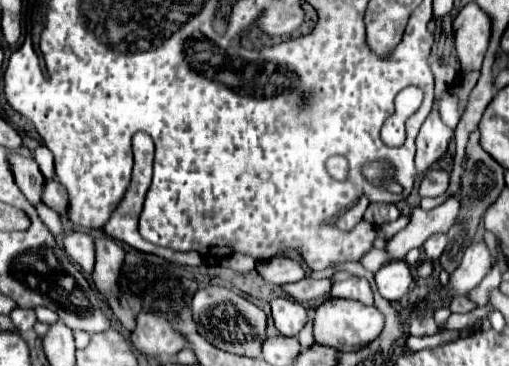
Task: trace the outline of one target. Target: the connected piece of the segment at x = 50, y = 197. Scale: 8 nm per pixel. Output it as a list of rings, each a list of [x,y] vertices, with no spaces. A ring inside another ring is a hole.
[[[55,180],[51,182],[45,182],[43,186],[43,202],[53,208],[55,212],[59,212],[61,216],[65,214],[65,208],[67,208],[67,192],[63,190],[61,184],[57,184]],[[59,186],[59,188],[57,188]]]

